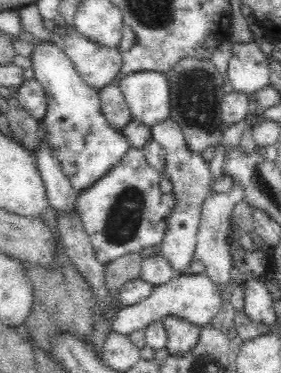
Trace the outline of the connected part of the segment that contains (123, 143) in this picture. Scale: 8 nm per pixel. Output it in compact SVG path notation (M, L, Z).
M50 39L33 46L33 77L42 84L47 95L47 110L42 118L47 141L71 187L78 193L113 169L126 156L131 144L122 130L108 122L101 112L98 90L82 80L63 48L54 45Z

